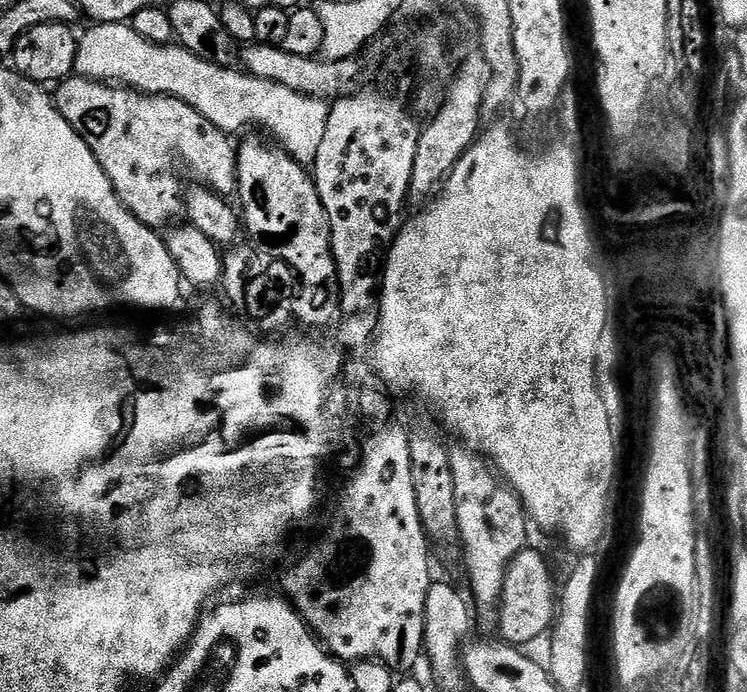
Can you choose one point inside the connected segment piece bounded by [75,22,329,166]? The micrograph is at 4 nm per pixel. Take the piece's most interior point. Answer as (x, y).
(229, 98)

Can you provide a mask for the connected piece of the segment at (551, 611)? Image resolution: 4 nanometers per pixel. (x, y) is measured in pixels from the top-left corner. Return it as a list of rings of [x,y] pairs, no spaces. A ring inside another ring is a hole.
[[[529,546],[520,552],[508,566],[504,579],[504,592],[500,596],[500,632],[513,646],[532,644],[540,635],[553,627],[558,611],[558,588],[552,585],[552,572],[540,552]]]

